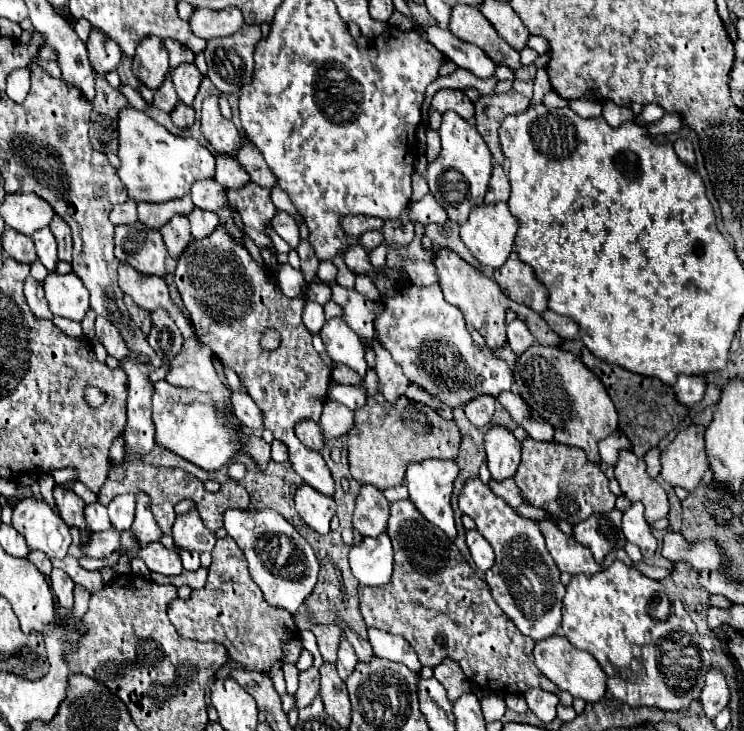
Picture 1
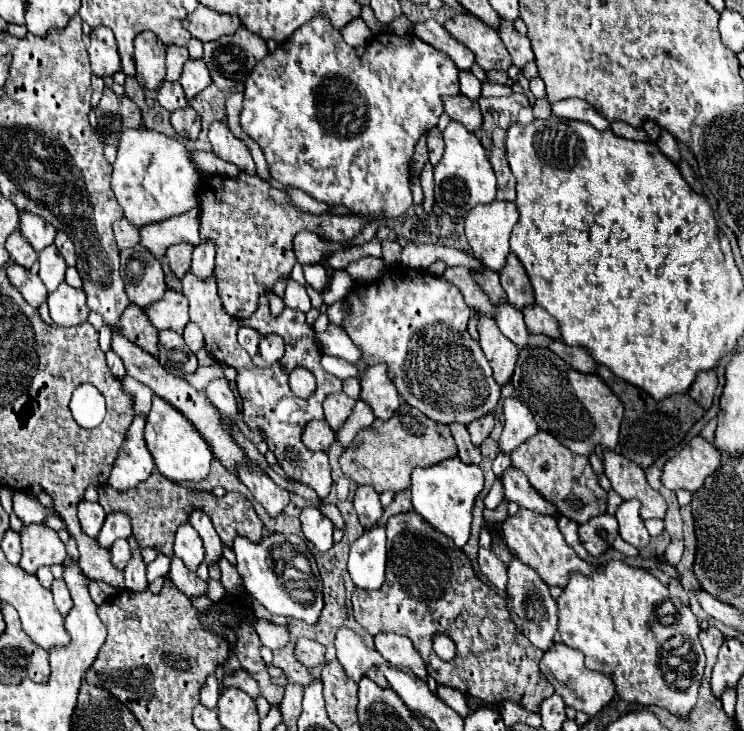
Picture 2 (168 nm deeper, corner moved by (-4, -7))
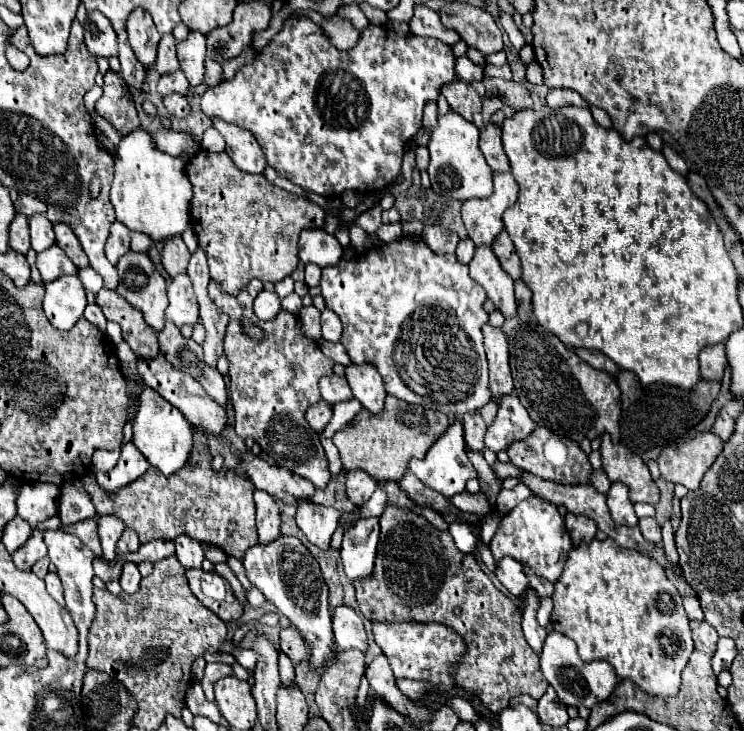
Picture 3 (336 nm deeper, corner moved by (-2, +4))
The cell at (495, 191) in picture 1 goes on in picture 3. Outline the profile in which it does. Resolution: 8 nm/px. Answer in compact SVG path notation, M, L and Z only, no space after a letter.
M500 108L490 122L486 124L486 128L480 132L480 150L488 162L488 166L496 172L510 172L510 164L508 158L504 154L502 148L502 140L500 140L500 128L502 122L512 116L512 108Z

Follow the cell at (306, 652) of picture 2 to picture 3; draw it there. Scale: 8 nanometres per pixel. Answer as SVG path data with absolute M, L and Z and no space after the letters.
M292 626L280 630L280 650L292 660L292 664L298 664L306 658L304 640L298 634L298 630L294 630Z

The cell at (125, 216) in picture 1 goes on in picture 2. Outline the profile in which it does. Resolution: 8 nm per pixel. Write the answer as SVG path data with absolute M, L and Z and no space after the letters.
M118 219L114 223L114 235L116 235L116 245L118 249L126 249L132 247L140 241L140 233L138 227L132 227L130 223L126 223L126 219Z

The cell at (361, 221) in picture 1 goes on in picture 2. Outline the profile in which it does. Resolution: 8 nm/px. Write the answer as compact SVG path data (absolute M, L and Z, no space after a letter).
M204 175L200 183L200 239L212 239L216 243L216 277L222 305L230 315L240 319L246 319L256 311L258 295L264 293L266 287L272 287L282 275L290 275L294 267L292 239L298 231L308 229L336 243L352 243L368 223L368 219L358 215L310 215L296 209L284 191L270 187L258 175Z

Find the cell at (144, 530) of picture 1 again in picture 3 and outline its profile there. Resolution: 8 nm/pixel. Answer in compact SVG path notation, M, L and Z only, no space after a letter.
M126 562L126 564L124 564L124 570L122 570L122 576L120 576L120 586L122 586L122 590L124 590L126 594L134 594L134 592L138 590L138 586L140 586L140 580L142 580L142 576L140 576L136 564Z

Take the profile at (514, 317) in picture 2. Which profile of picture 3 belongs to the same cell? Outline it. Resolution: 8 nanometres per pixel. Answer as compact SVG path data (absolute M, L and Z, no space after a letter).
M476 248L476 254L468 268L470 276L486 290L488 298L498 306L498 310L506 318L516 316L514 280L510 280L508 272L500 266L492 248Z

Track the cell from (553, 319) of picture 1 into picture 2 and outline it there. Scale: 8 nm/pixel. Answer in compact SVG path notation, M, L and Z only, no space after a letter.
M538 305L526 307L524 321L526 321L530 333L542 333L552 339L560 339L560 329L558 329L556 319L552 319L552 315L548 315L542 307L538 307Z

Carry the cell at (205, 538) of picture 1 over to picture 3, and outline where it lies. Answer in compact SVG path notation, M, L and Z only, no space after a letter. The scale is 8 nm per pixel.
M182 534L174 540L174 544L176 544L176 556L184 568L202 568L204 550L196 540Z

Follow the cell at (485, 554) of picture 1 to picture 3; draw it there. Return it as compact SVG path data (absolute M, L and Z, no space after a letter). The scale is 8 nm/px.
M504 558L504 560L498 562L496 576L502 582L502 586L518 600L524 600L526 592L530 592L530 588L532 588L522 566L512 558Z

